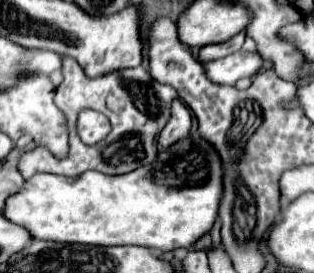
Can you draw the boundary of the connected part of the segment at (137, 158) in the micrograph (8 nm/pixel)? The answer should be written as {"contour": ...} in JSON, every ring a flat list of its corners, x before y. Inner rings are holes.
{"contour":[[64,57,64,81,56,89,56,105,66,113,68,127,70,127,70,153,66,161,58,161,56,157,50,157,46,149,36,147,30,151,24,151,18,161,18,171,24,179,30,179,36,173,56,173,66,177,76,177,84,171,102,171,106,175,124,175,130,173,142,165,148,165,158,155,158,135,166,127,170,119,170,105,174,99,178,99,178,93,170,89,170,85,162,85,152,81,148,71,144,67,134,69,122,69,118,73,102,75,98,79,90,79,82,73,80,65],[148,81,150,81,150,95,148,95],[82,109,96,109,104,113,110,119,112,131,110,135,96,143,94,147,88,147,80,141,76,133,76,119]]}

